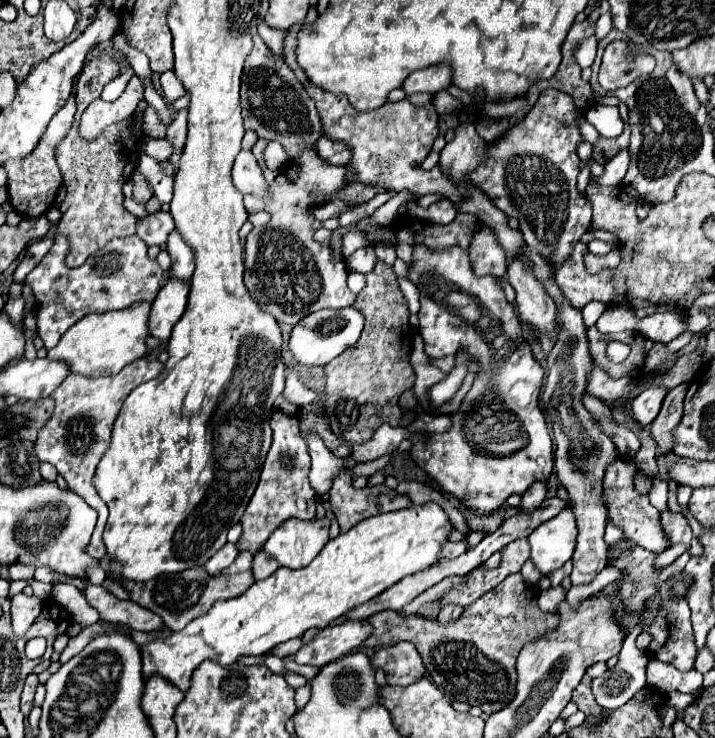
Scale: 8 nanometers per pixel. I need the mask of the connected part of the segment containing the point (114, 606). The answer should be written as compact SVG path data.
M87 583L85 599L91 607L95 607L99 611L103 621L121 623L135 631L145 631L145 633L163 629L163 621L159 621L159 617L155 617L155 613L151 613L149 609L143 609L141 605L137 605L133 601L117 599L103 585Z

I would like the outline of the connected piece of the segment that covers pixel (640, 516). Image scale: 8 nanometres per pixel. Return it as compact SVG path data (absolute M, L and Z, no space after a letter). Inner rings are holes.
M617 457L617 461L613 461L611 465L607 465L605 469L605 491L603 491L603 499L609 511L609 519L613 525L621 527L625 531L625 539L635 541L639 547L653 551L653 553L663 553L669 545L667 545L667 537L663 537L663 527L659 525L659 511L649 503L647 495L641 495L635 491L633 485L633 477L637 473L635 461L633 459L625 459L625 457Z

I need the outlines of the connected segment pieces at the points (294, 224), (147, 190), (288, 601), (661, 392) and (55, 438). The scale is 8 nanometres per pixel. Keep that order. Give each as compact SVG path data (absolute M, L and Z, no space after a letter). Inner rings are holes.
M257 141L251 151L259 161L269 195L263 201L247 195L245 207L249 213L269 211L271 221L265 227L253 227L253 231L247 235L245 285L263 311L271 313L279 323L297 325L303 317L307 317L307 313L327 307L349 307L357 299L357 295L347 287L347 267L331 255L327 245L313 241L313 217L307 211L315 205L316 197L331 197L335 191L345 187L345 171L343 167L327 165L315 151L305 149L299 159L291 161L291 167L299 171L299 177L289 179L287 171L271 171L265 167L265 145L267 141Z
M135 169L135 173L129 177L129 181L133 183L133 197L135 197L135 201L145 205L153 197L153 189L149 187L145 175L139 169Z
M411 505L395 513L381 513L357 523L349 533L331 539L303 569L279 567L271 577L255 581L241 597L217 601L203 617L167 639L153 639L141 647L143 677L163 677L187 693L193 671L207 659L229 667L243 655L267 655L273 647L307 629L323 629L349 609L377 597L399 579L435 565L451 523L437 505Z
M651 385L647 391L643 391L639 397L633 399L631 407L633 407L633 415L635 415L639 425L649 427L653 423L653 419L657 417L659 409L661 409L661 403L663 403L667 391L669 389L663 385Z
M141 357L139 361L133 361L131 365L123 367L119 375L103 375L97 379L83 377L83 375L69 375L63 381L63 385L59 385L59 389L55 389L55 393L51 395L55 401L55 411L53 411L51 419L47 421L47 425L39 431L39 437L35 443L35 453L37 453L39 461L47 461L47 463L55 465L59 475L65 477L67 487L73 493L77 493L79 497L83 497L83 501L87 501L99 513L97 527L93 531L89 545L87 545L87 553L95 559L105 555L105 545L103 545L101 535L103 535L105 521L107 521L107 505L97 495L95 487L91 485L95 467L111 443L113 423L115 423L127 395L141 383L155 379L161 371L163 371L163 363L149 361L149 359Z

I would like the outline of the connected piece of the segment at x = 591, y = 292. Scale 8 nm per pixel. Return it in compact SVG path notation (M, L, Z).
M577 241L573 245L571 257L563 261L563 265L555 267L555 281L569 299L569 303L577 309L583 309L585 303L589 301L600 301L605 305L612 303L615 289L611 283L611 269L603 269L597 275L587 273L585 263L583 263L583 253L587 245Z

